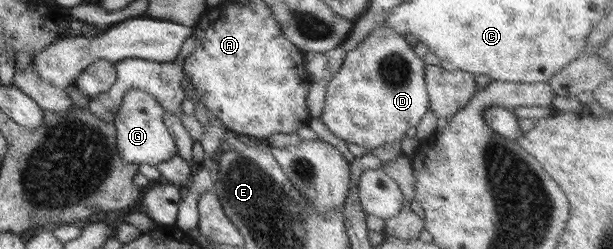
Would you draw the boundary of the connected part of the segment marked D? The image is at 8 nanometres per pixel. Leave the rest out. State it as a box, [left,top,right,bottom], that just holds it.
[319,27,429,151]

